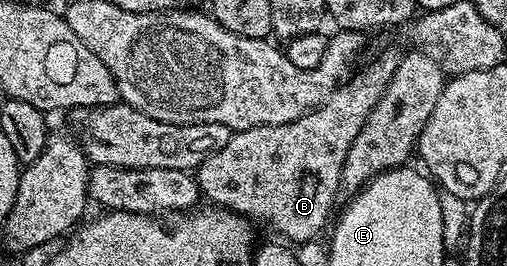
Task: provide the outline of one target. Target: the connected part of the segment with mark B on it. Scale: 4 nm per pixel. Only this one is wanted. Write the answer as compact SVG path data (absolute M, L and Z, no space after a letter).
M386 47L383 51L376 52L366 64L363 62L338 86L315 111L300 116L295 123L281 123L275 127L260 125L233 132L228 145L209 155L196 169L199 192L205 198L207 195L210 198L207 200L211 204L233 211L235 215L244 215L251 221L259 219L260 222L267 223L272 230L279 231L283 235L279 235L283 240L291 244L301 245L309 243L310 240L317 240L320 236L318 234L325 229L326 222L328 227L335 214L334 198L340 195L344 157L348 157L348 149L352 149L356 133L364 129L368 113L372 113L376 101L380 101L380 97L388 89L392 73L396 73L398 68L399 58L400 51L394 47Z

